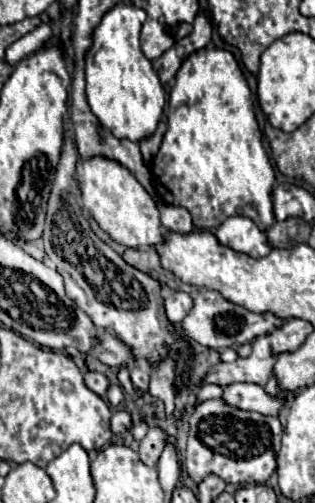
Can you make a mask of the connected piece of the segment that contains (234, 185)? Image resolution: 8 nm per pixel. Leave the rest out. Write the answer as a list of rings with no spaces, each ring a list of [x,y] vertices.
[[[205,47],[193,51],[183,59],[169,95],[167,133],[163,137],[159,153],[153,159],[151,173],[161,199],[185,207],[191,213],[193,225],[197,229],[217,229],[227,217],[233,215],[245,215],[253,219],[263,231],[269,229],[269,225],[273,223],[271,189],[275,183],[275,173],[263,149],[247,79],[231,51]]]

